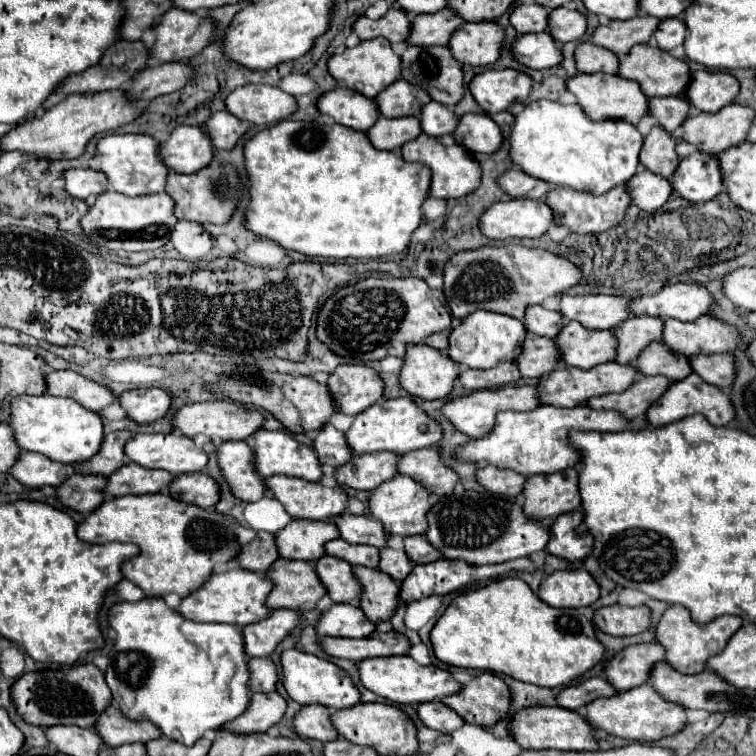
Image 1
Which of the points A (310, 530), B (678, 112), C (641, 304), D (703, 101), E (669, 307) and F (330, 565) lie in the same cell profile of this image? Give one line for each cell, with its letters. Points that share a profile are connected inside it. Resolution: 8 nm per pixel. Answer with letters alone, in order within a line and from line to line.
A
B
C E
D
F

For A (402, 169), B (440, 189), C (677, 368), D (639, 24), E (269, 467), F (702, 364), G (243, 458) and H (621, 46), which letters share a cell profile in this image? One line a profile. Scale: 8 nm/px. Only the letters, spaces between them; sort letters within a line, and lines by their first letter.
A
B
C
D H
E
F
G

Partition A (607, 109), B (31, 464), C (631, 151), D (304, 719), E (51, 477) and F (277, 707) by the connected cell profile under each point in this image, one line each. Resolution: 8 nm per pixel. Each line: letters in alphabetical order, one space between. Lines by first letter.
A
B E
C
D
F

